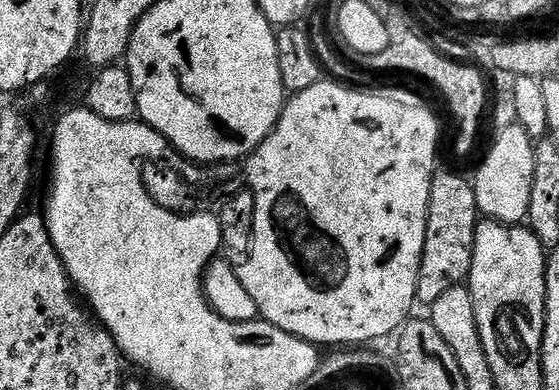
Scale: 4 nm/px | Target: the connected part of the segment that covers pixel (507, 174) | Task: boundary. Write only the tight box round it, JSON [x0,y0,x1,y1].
[473,123,535,225]

